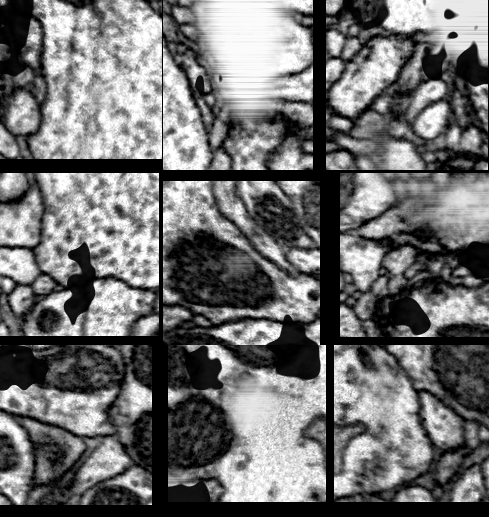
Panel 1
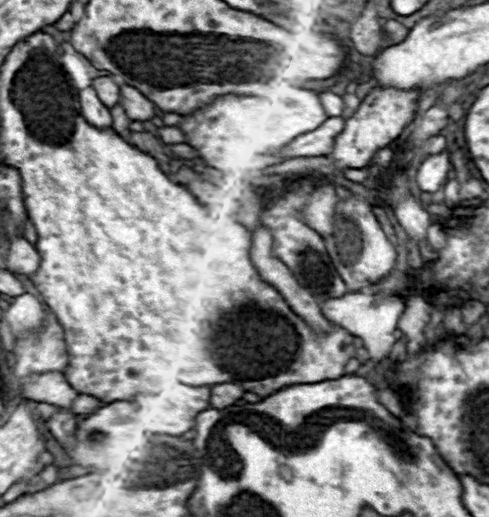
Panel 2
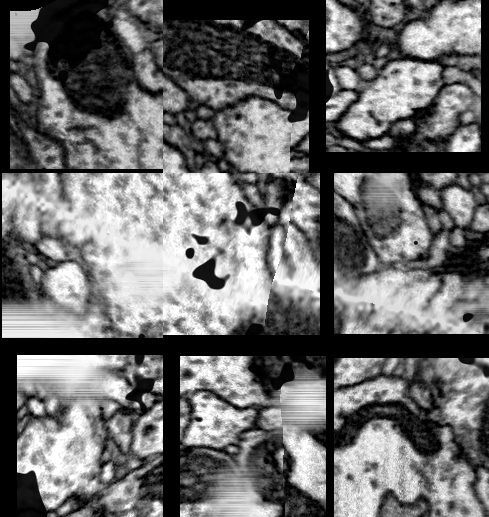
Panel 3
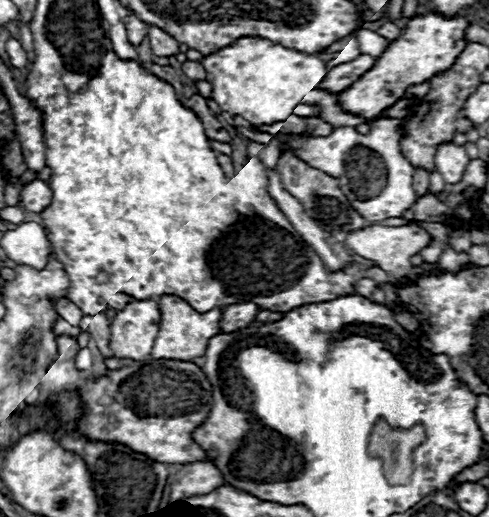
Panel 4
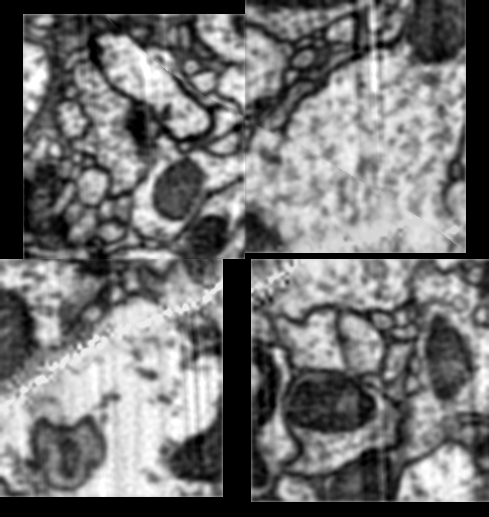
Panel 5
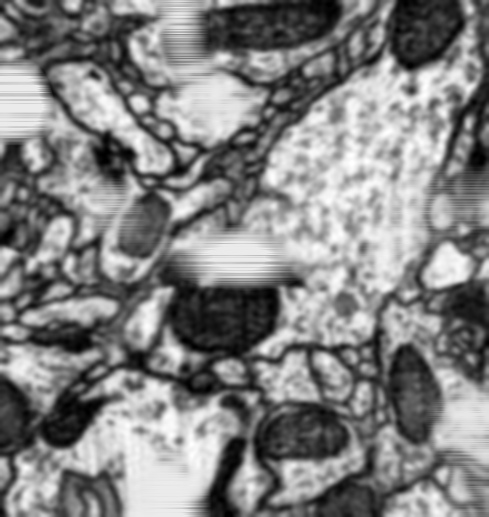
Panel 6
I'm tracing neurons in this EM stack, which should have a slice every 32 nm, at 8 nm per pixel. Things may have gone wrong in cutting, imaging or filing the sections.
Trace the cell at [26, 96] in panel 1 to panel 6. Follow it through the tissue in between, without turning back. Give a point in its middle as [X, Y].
[442, 209]

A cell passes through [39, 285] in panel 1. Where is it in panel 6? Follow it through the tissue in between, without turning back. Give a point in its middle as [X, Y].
[351, 357]

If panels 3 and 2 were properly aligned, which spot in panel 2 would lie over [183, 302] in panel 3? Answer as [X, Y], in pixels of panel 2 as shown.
[142, 318]

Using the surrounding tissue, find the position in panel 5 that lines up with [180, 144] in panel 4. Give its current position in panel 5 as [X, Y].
[316, 133]

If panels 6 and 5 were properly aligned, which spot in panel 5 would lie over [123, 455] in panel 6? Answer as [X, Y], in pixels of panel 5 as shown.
[112, 396]

